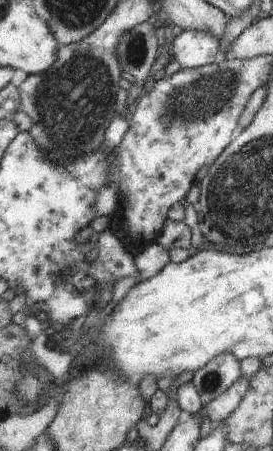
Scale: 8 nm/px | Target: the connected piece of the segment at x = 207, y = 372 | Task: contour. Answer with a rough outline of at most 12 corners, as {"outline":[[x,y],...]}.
{"outline":[[221,354],[191,380],[203,405],[241,377],[241,364]]}

